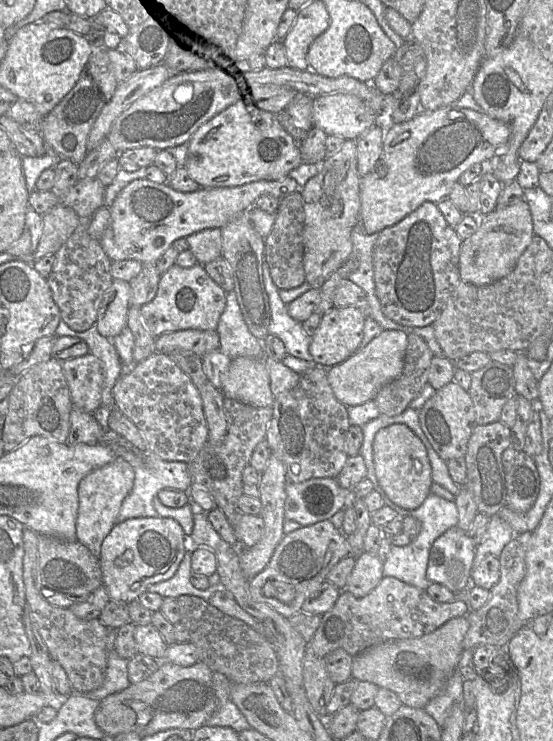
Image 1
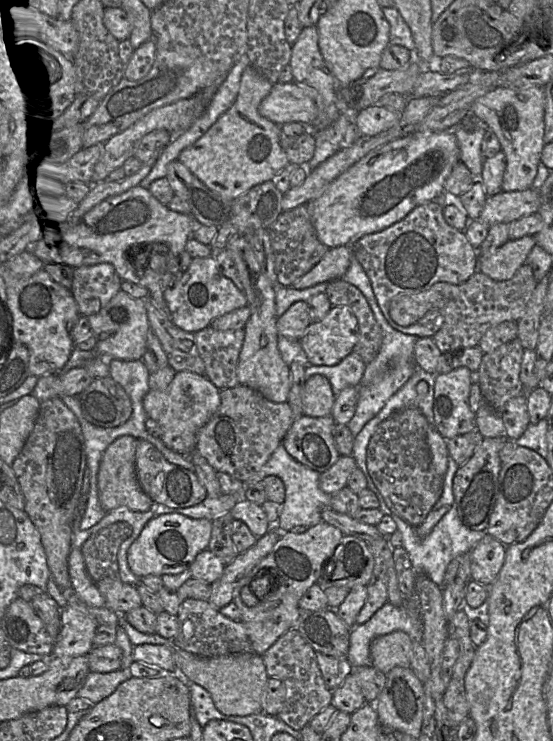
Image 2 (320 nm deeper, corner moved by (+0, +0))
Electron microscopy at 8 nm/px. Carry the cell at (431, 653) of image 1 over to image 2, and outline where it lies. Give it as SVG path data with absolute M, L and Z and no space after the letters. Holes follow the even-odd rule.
M403 631L375 638L370 644L372 666L387 674L395 667L410 668L412 639Z

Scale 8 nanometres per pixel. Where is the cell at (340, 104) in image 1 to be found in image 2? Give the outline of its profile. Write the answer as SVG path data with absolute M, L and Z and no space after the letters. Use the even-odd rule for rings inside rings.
M294 82L273 84L258 110L279 126L299 122L311 128L318 114L314 100Z

